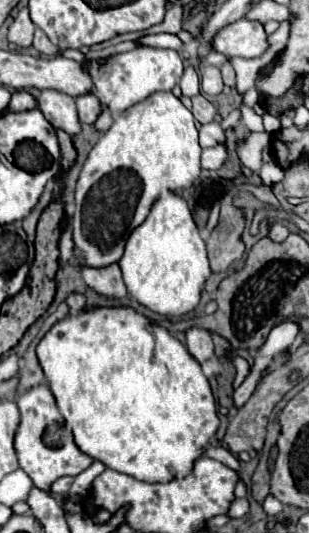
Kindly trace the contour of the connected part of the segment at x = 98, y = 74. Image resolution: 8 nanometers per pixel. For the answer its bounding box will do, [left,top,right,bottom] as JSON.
[87,45,183,133]

